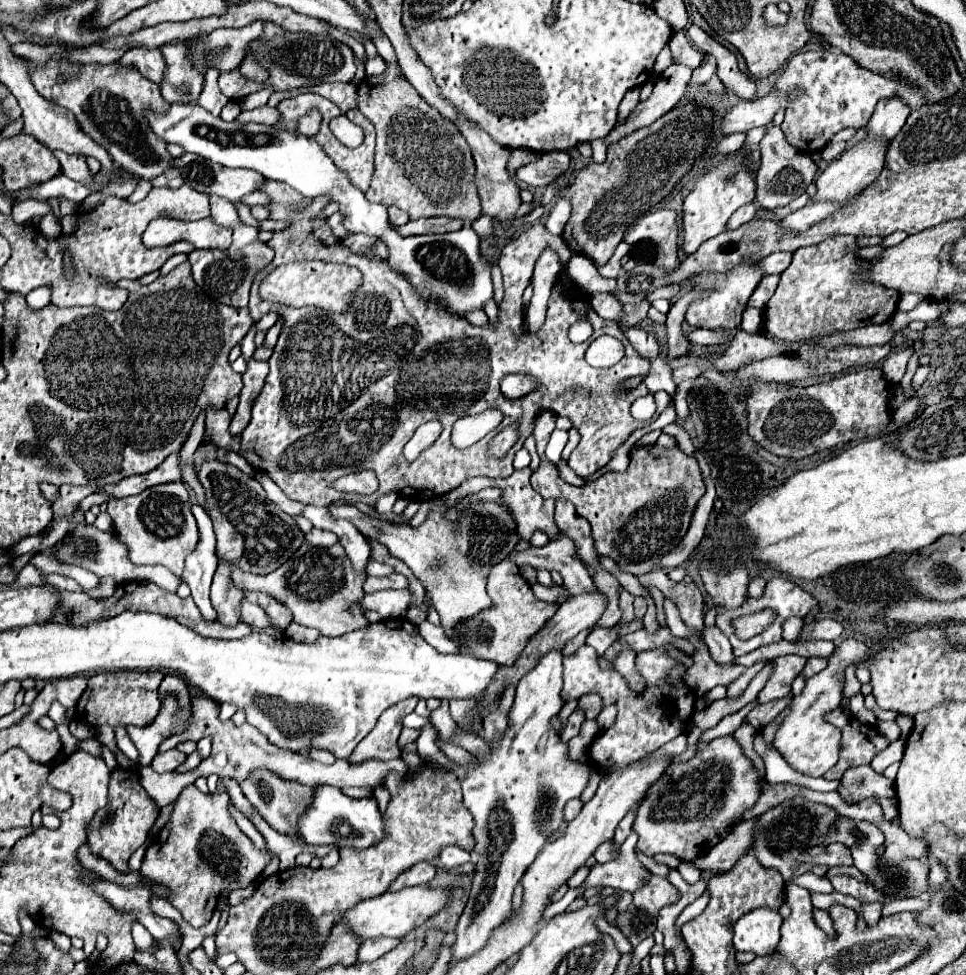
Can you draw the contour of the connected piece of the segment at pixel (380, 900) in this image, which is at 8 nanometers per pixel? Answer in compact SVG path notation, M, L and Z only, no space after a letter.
M427 885L405 887L397 893L385 891L379 897L365 899L357 903L353 909L345 911L341 921L349 925L349 929L361 939L375 939L375 937L405 937L413 927L421 927L429 917L441 911L449 903L449 889L429 889Z

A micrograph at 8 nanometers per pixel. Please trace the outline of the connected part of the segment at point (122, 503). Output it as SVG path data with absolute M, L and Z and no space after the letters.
M165 483L145 489L135 497L113 499L107 503L107 513L113 517L115 535L129 549L129 559L135 565L165 565L175 575L183 573L185 557L199 541L197 523L191 513L189 493L183 483Z

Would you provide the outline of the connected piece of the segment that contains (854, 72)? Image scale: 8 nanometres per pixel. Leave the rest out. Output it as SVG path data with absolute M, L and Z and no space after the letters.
M819 49L793 55L787 61L783 73L777 77L775 89L783 93L796 87L803 88L803 93L795 101L789 101L781 129L787 143L801 153L821 151L831 141L831 137L845 127L865 127L869 117L873 115L875 105L881 99L905 99L905 105L909 109L921 107L925 103L925 93L917 85L907 83L897 73L883 75L863 69L849 55L837 49Z

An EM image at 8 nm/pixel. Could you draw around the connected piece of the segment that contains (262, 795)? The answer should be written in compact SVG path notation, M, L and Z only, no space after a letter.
M255 769L245 781L239 783L239 787L241 787L243 795L249 799L249 803L261 813L261 817L273 829L277 829L279 833L287 833L287 835L293 831L297 817L309 807L309 801L313 797L311 787L293 783L293 781L285 781L285 779L277 777L275 773L271 773L269 769Z

